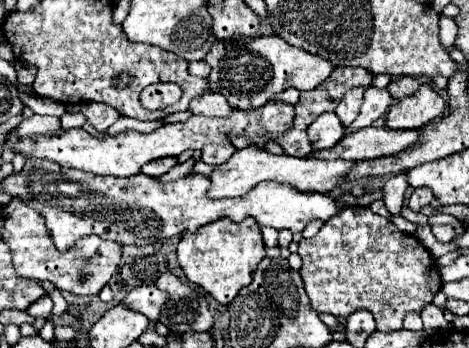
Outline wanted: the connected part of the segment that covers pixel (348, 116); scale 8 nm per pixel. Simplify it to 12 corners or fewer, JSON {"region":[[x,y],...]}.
{"region":[[364,87],[344,93],[336,115],[342,125],[356,119]]}

